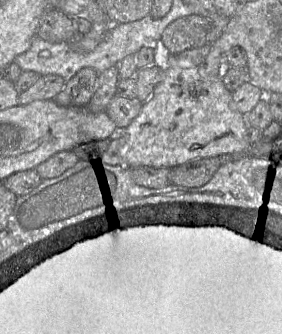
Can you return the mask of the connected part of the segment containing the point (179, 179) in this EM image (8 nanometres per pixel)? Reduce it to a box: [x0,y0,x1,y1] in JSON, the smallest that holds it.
[170,157,221,187]

